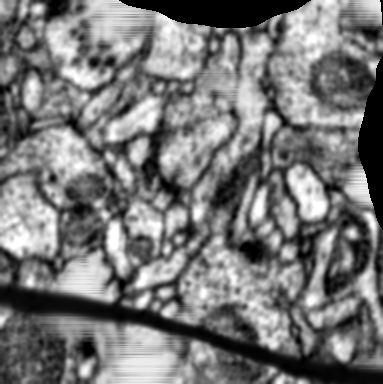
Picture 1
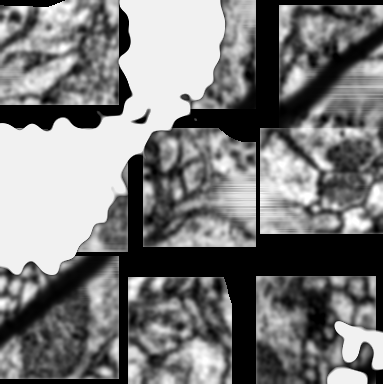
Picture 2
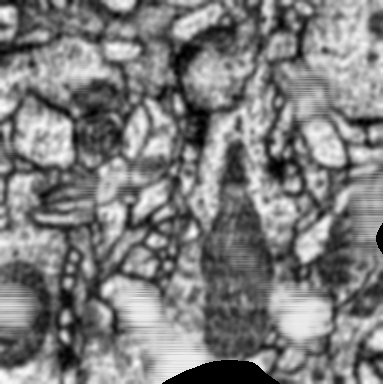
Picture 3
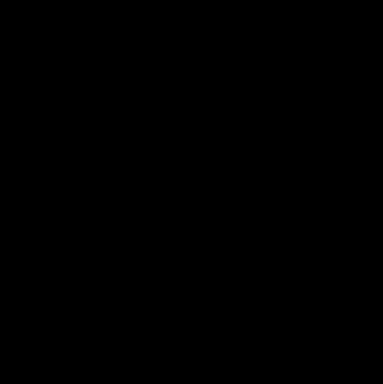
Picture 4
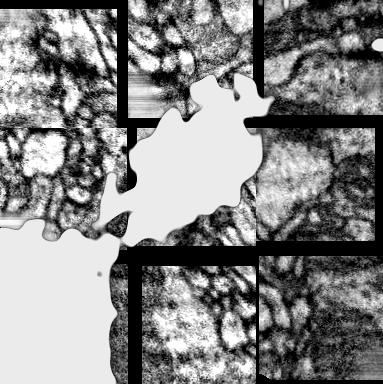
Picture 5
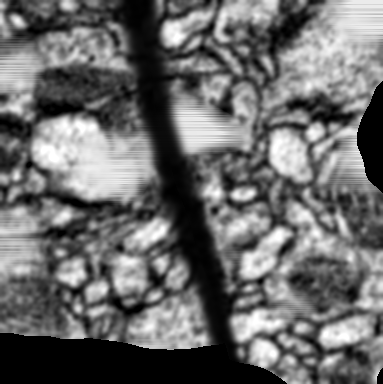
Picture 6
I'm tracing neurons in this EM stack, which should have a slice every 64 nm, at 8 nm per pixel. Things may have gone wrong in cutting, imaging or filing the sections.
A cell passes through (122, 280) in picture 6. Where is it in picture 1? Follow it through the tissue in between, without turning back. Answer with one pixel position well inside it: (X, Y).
(140, 334)

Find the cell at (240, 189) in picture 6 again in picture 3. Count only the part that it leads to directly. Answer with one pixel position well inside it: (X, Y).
(294, 186)

